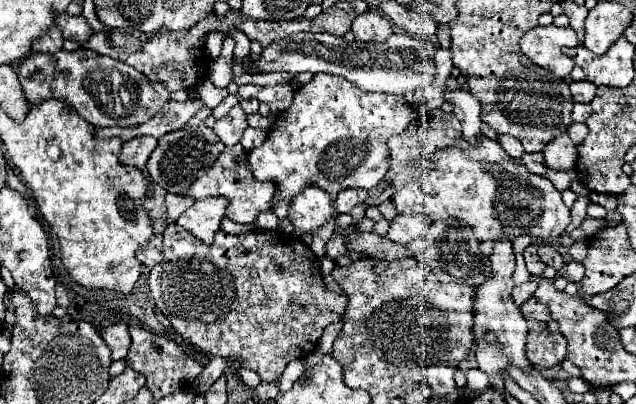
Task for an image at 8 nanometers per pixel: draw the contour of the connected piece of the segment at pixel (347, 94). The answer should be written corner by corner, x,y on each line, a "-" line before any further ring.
318,73
312,81
294,91
294,103
290,109
278,113
274,127
266,141
250,151
250,165
252,173
258,181
270,181
276,185
276,193
272,205
280,201
292,201
304,187
318,185
330,195
338,195
350,187
372,189
376,187
382,177
388,173
390,167
390,153
388,153
388,139
392,135
402,133
414,121
414,111
402,95
388,95
388,93
366,93
358,89
354,83
346,79
338,79
336,75

